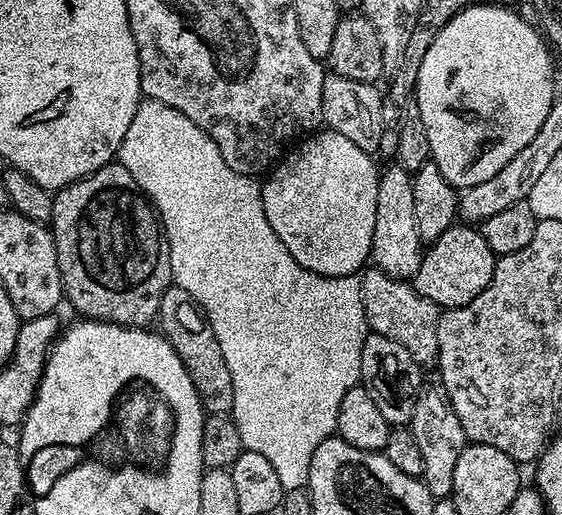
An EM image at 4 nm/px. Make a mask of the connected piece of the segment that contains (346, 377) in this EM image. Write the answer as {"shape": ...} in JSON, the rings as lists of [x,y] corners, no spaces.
{"shape":[[[151,100],[141,101],[138,112],[134,112],[134,120],[130,120],[130,128],[126,128],[126,136],[120,145],[118,160],[126,168],[126,172],[134,176],[134,180],[142,188],[148,201],[156,207],[160,224],[164,227],[164,234],[168,238],[173,283],[184,288],[194,298],[205,320],[213,329],[219,347],[222,348],[223,359],[226,360],[231,383],[234,386],[231,416],[238,428],[241,447],[258,452],[258,456],[266,456],[266,460],[270,460],[270,465],[273,466],[274,473],[278,475],[278,480],[282,480],[284,491],[307,487],[314,448],[318,448],[322,440],[336,434],[338,408],[342,404],[342,396],[346,396],[346,392],[350,392],[350,388],[354,388],[360,382],[362,344],[370,333],[362,308],[360,278],[356,274],[331,278],[330,275],[315,274],[304,268],[302,264],[298,264],[266,220],[261,183],[255,177],[234,172],[234,168],[230,168],[230,164],[222,160],[222,152],[218,152],[218,144],[214,144],[214,140],[210,140],[208,133],[198,128],[198,124],[194,124],[194,120],[190,120],[190,116],[186,116],[178,108],[170,108],[166,104]]]}

